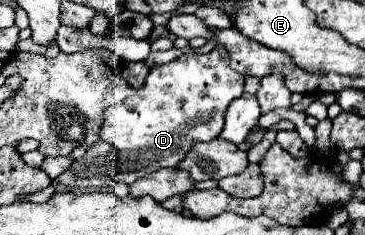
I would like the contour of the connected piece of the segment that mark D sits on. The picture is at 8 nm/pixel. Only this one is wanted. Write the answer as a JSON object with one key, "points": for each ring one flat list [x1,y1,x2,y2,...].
{"points":[[217,46,209,54,183,54,169,64,153,66,145,78,143,88,139,88,127,102,113,104,105,110,107,118,101,126,99,142,89,146,81,160,77,160,57,180,53,180,57,192,67,192,73,188,109,190,115,182,133,184,137,178,143,178,145,174,157,172,161,168,177,168,193,144,209,142,221,134,231,100,243,94,243,82,245,78,229,66,225,46]]}

